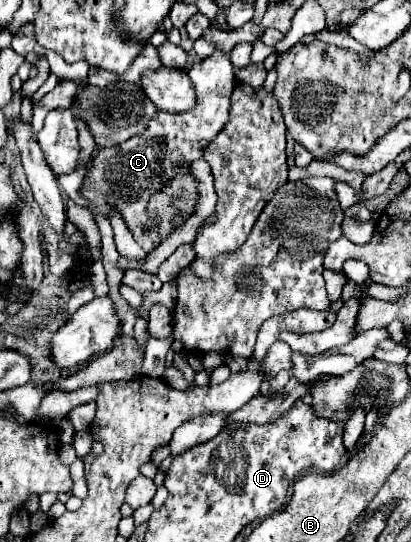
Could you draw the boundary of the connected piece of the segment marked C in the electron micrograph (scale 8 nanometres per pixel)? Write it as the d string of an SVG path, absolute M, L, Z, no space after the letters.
M213 54L207 60L193 62L189 68L189 78L195 88L195 108L177 116L157 110L157 114L149 120L147 128L141 134L125 140L123 144L101 148L99 154L93 156L93 166L81 184L81 196L91 202L89 212L93 214L93 218L97 214L109 216L109 206L115 206L133 238L147 254L161 244L157 226L147 214L149 198L169 182L179 164L191 166L195 160L199 160L207 144L217 136L217 132L221 132L221 128L229 120L229 96L235 88L235 72L233 64L229 62L229 54Z

